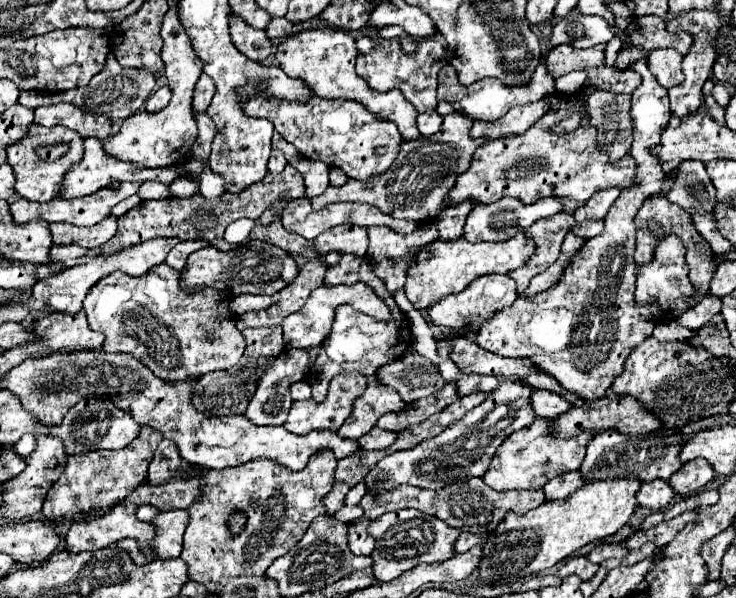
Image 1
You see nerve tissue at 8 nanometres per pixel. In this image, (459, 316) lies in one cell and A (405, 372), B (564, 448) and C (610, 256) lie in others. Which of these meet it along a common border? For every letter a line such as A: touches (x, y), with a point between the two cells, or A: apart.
A: apart
B: apart
C: touches (495, 314)

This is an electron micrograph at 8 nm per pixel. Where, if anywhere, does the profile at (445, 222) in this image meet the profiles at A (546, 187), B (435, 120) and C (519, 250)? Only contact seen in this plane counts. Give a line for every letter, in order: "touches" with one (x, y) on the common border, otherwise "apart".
A: touches (459, 204)
B: apart
C: touches (449, 241)

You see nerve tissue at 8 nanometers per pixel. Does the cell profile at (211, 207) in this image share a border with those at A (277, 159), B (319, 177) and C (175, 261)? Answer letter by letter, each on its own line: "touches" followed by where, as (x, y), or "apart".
A: touches (278, 172)
B: touches (301, 175)
C: touches (197, 239)

